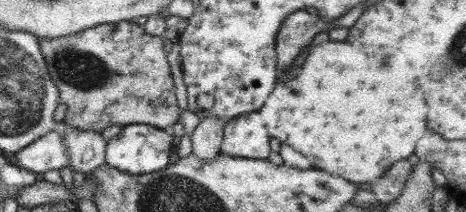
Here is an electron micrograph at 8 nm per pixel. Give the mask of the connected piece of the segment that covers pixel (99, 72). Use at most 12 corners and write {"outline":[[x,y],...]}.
{"outline":[[134,21],[39,39],[65,125],[170,130],[163,36]]}

